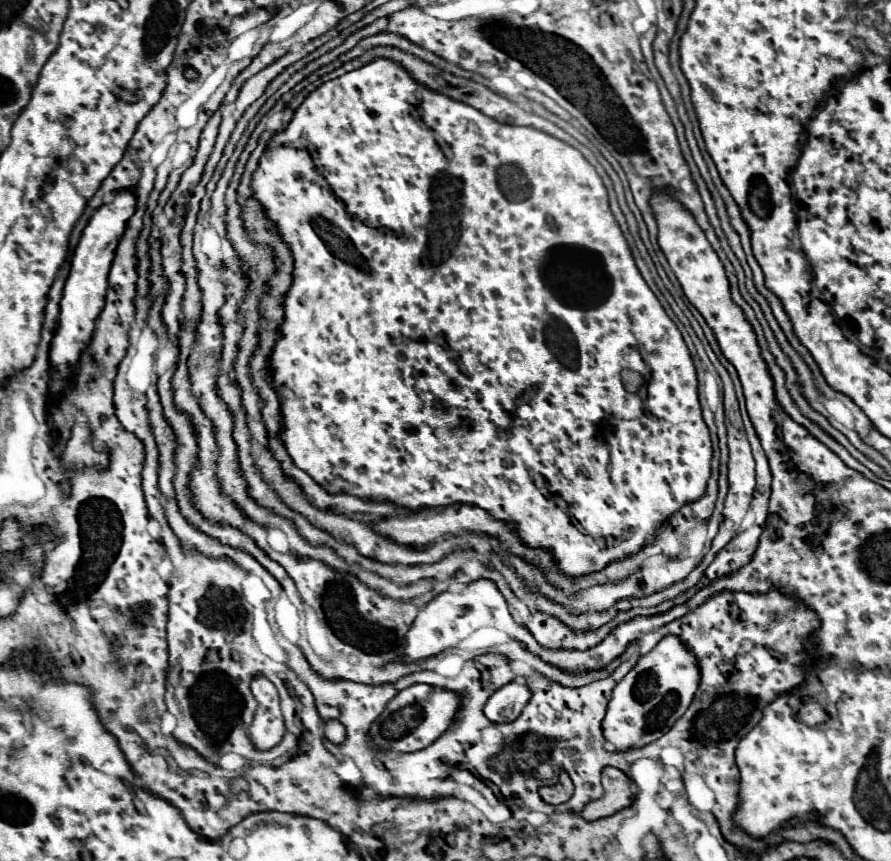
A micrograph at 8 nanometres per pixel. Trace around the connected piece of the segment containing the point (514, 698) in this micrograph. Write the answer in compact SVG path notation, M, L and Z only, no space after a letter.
M511 681L489 697L483 711L495 723L509 723L521 715L521 711L529 703L529 697L531 697L531 691L525 683Z

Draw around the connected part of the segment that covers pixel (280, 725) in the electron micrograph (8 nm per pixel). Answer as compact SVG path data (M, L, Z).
M255 677L251 683L251 691L259 707L249 727L249 737L253 739L257 749L271 749L285 735L285 723L283 723L283 715L279 709L277 689L265 677Z

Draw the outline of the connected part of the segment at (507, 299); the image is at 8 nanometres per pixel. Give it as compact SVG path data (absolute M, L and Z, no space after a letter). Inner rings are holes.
M375 59L375 61L371 61L371 63L369 63L369 65L363 65L363 67L361 67L361 69L355 69L355 71L351 71L351 73L345 73L345 75L343 75L343 77L337 77L337 79L333 79L333 81L327 81L327 83L323 83L323 85L321 85L321 87L317 87L317 89L315 89L315 91L313 91L313 93L311 93L311 95L309 95L309 97L307 97L307 99L305 99L305 101L303 101L303 103L301 103L301 107L299 107L299 109L297 109L297 111L295 111L295 115L293 115L293 119L291 119L291 123L289 123L289 125L287 125L287 129L285 129L285 131L281 131L281 133L277 133L277 135L275 135L275 137L273 137L273 139L271 139L271 143L269 143L269 147L267 147L267 149L265 149L265 153L263 153L263 157L261 157L261 163L259 163L259 169L257 169L257 171L255 171L255 173L253 173L253 191L255 191L255 197L257 197L257 199L259 199L259 201L261 201L261 205L263 205L263 207L265 207L265 213L267 213L267 217L271 217L271 219L273 219L273 221L275 221L275 223L277 223L277 227L279 227L279 231L281 231L281 235L283 235L283 237L285 237L285 241L287 241L287 243L289 243L289 247L291 247L291 251L293 251L293 257L295 257L295 271L293 271L293 285L291 285L291 289L289 289L289 293L287 293L287 299L285 299L285 323L283 323L283 325L281 325L281 333L283 333L283 339L281 339L281 341L279 341L279 343L277 343L277 345L275 345L275 351L273 351L273 367L275 367L275 375L273 375L273 381L275 381L275 385L277 385L277 393L279 393L279 399L281 399L281 407L283 407L283 419L285 419L285 429L283 429L283 435L281 435L281 437L283 437L283 441L285 441L285 447L287 447L287 451L289 451L289 455L291 455L291 457L293 457L293 461L295 461L295 463L297 463L297 467L301 467L301 469L303 469L303 471L307 471L307 473L309 473L309 475L311 475L311 477L313 477L313 479L315 479L315 481L317 481L317 483L321 483L321 485L323 485L323 487L325 487L325 489L327 489L327 491L329 491L329 493L349 493L349 495L357 495L357 497L363 497L363 499L377 499L377 501L395 501L395 503L399 503L399 505L403 505L403 507L407 507L407 509L411 509L411 511L417 511L417 509L421 509L421 507L437 507L437 505L451 505L451 503L467 503L467 505L479 505L479 507L483 507L483 509L487 509L487 511L489 511L489 513L491 513L491 515L493 515L493 517L497 517L497 519L503 519L503 521L513 521L513 523L515 523L515 525L517 525L517 531L519 531L519 537L521 537L521 539L523 539L523 543L527 543L527 545L529 545L529 547L539 547L539 545L541 545L541 547L549 547L549 549L551 549L551 551L553 551L553 555L555 555L555 559L557 559L557 563L559 563L559 567L561 567L561 571L563 571L563 573L567 573L567 575L583 575L583 573L591 573L591 571L597 571L597 569L603 569L603 567L605 567L605 565L607 565L607 563L611 563L611 561L615 561L615 559L621 559L621 557L625 557L625 555L631 555L631 553L637 553L637 551L639 551L639 549L641 549L641 547L643 547L643 545L645 545L645 543L647 543L647 539L649 539L649 537L653 537L653 535L655 535L655 531L657 531L657 529L659 529L659 525L661 525L661 523L663 523L663 521L665 521L665 519L667 519L667 517L669 517L669 515L673 515L673 513L675 513L675 511L677 511L677 509L679 509L679 507L683 507L683 505L685 505L685 503L691 503L691 501L695 501L695 499L699 499L699 497L701 497L701 495L703 495L703 493L705 493L705 485L707 485L707 479L709 479L709 475L711 475L711 467L709 467L709 461L711 461L711 455L713 455L713 449L711 449L711 439L709 439L709 429L707 429L707 425L705 425L705 421L703 421L703 417L701 417L701 405L699 405L699 395L697 395L697 375L695 375L695 365L693 365L693 359L691 359L691 355L689 355L689 349L687 349L687 345L685 345L685 341L683 341L683 337L681 337L681 333L679 333L679 329L677 329L677 325L675 325L675 323L673 323L673 321L671 321L671 319L669 319L669 315L667 315L667 313L665 313L665 309L663 309L663 307L661 307L661 303L659 303L659 299L657 299L657 297L655 297L655 293L653 293L653 291L651 291L651 289L649 289L649 285L647 285L647 283L645 283L645 279L643 279L643 277L641 277L641 273L639 273L639 269L637 269L637 265L635 265L635 259L633 259L633 255L631 255L631 249L629 249L629 245L627 245L627 241L625 241L625 237L623 237L623 233L621 233L621 227L619 227L619 223L617 223L617 221L615 221L615 217L613 217L613 213L611 213L611 209L609 209L609 197L607 197L607 189L605 189L605 185L603 185L603 181L601 181L601 177L599 177L599 175L597 175L597 171L595 171L595 169L593 169L593 165L591 165L591 163L589 163L589 161L587 161L587 159L585 159L585 157L583 157L583 155L581 155L581 153L579 153L579 151L577 151L577 149L575 149L575 147L571 147L571 145L567 145L567 143L565 143L565 141L559 141L559 139L555 139L555 137L551 137L551 135L547 135L547 133L543 133L543 131L537 131L537 129L531 129L531 127L515 127L515 125L503 125L503 123L497 123L497 121L493 121L493 119L491 119L491 117L487 117L487 115L483 115L483 113L481 113L481 111L477 111L477 109L473 109L473 107L469 107L469 105L465 105L465 103L459 103L459 101L453 101L453 99L449 99L449 97L445 97L445 95L441 95L441 93L435 93L435 91L431 91L431 89L427 89L427 87L421 87L421 85L419 85L419 83L415 83L415 81L413 81L413 79L411 79L411 77L409 77L409 73L405 73L405 69L401 69L401 67L399 67L399 65L395 65L395 63L393 63L393 61L389 61L389 59ZM439 335L441 335L441 337L443 337L443 339L445 339L445 343L447 343L447 345L449 345L449 347L451 347L451 349L453 349L453 351L457 351L457 353L459 353L459 357L461 357L461 361L463 361L463 363L465 363L465 371L467 371L467 373L463 373L463 371L461 371L461 369L459 369L459 364L458 364L458 362L457 362L457 361L455 361L455 359L451 359L451 357L449 357L449 355L447 355L447 351L445 351L445 348L444 348L444 347L442 347L442 346L441 346L441 345L433 345L433 341L417 341L417 339L437 339L437 337L439 337ZM625 369L631 369L631 371L637 371L637 373L639 373L639 375L641 375L641 377L643 377L643 383L641 383L641 387L639 387L639 389L637 389L637 391L633 391L633 393L631 393L631 391L627 391L627 389L625 389L625 385L623 385L623 377L621 377L621 373L623 373L623 371L625 371ZM541 481L545 481L545 485L547 485L547 489L549 489L549 491L553 491L553 493L559 493L559 495L561 495L561 497L563 497L563 499L565 499L565 501L567 501L567 503L569 503L569 507L571 507L571 515L573 515L573 517L575 517L575 519L577 519L577 521L579 521L579 523L581 523L581 525L583 525L583 527L585 527L585 535L583 535L583 533L581 533L581 531L579 531L579 529L577 529L577 527L573 527L573 523L571 523L571 515L569 515L569 511L567 511L567 509L563 509L563 507L559 507L559 505L557 505L557 503L555 503L555 501L551 501L551 499L549 499L549 497L545 497L545 493L543 493L543 491L541 491L541 489L539 489L539 483L541 483Z

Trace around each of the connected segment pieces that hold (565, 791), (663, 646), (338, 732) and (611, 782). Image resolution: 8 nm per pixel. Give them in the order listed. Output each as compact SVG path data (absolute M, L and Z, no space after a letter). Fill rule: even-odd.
M567 771L559 773L559 781L555 785L543 785L539 789L539 795L543 797L543 801L547 801L551 805L565 803L571 797L571 779L569 779Z
M677 635L663 637L615 685L603 721L605 739L615 747L615 751L643 747L659 739L687 711L695 691L699 689L699 681L701 671L697 669L697 657L693 657L693 651Z
M329 720L323 728L326 739L334 744L340 744L345 740L346 731L344 726L338 720Z
M603 767L601 775L605 789L605 795L601 797L601 817L609 817L633 803L631 779L617 767Z

